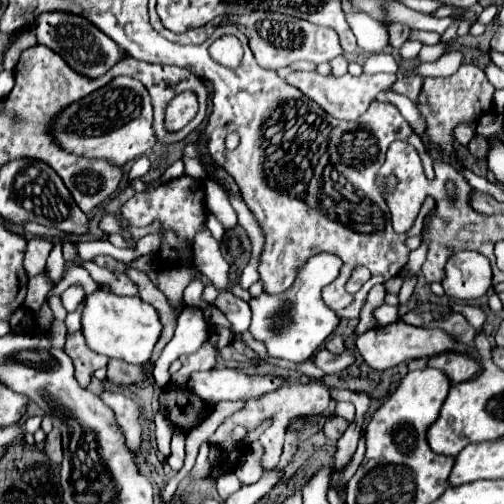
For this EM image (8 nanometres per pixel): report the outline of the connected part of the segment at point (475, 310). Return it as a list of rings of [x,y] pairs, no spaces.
[[[464,305],[460,313],[466,317],[466,321],[468,321],[468,323],[470,323],[476,331],[480,331],[480,329],[484,327],[484,323],[486,323],[486,313],[484,313],[480,307],[474,307],[474,305]]]

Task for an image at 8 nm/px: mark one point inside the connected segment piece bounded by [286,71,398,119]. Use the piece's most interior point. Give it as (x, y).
(347, 97)

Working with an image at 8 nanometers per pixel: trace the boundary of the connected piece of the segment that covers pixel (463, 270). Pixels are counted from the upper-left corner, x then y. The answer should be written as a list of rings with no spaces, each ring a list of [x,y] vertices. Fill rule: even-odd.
[[[476,251],[454,253],[444,267],[444,293],[454,299],[478,299],[492,287],[490,261]]]

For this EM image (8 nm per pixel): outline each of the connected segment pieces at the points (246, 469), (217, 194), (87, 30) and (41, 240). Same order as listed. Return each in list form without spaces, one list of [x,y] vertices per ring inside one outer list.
[[[252,447],[252,453],[244,459],[244,463],[240,465],[240,469],[236,471],[236,477],[242,481],[242,485],[250,485],[250,483],[256,483],[260,479],[260,475],[264,473],[264,469],[260,467],[260,447]]]
[[[206,179],[206,207],[208,211],[222,223],[222,227],[226,231],[236,227],[236,211],[228,199],[228,193],[224,191],[224,187],[212,179]]]
[[[50,11],[50,13],[40,13],[34,27],[32,27],[36,39],[40,45],[50,47],[54,53],[58,53],[76,73],[88,77],[88,79],[98,79],[104,73],[108,73],[120,59],[128,57],[124,49],[120,49],[108,35],[104,35],[96,25],[92,25],[88,19],[82,15],[74,13],[64,13],[64,11]]]
[[[30,237],[28,239],[28,247],[26,247],[26,255],[24,255],[24,269],[26,269],[28,277],[44,271],[46,259],[48,259],[52,247],[54,247],[52,239],[46,239],[46,237]]]

